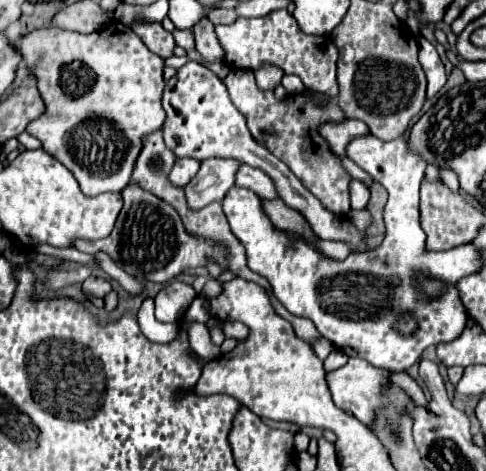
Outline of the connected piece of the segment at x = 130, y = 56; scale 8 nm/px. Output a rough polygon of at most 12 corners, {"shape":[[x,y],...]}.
{"shape":[[120,21],[16,41],[84,195],[130,183],[164,59]]}

